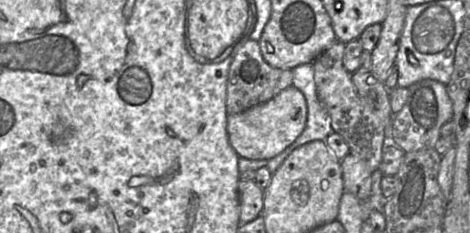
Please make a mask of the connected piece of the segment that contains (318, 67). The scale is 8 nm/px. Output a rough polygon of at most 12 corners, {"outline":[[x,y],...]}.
{"outline":[[335,41],[314,60],[333,132],[373,173],[385,130],[362,101]]}

